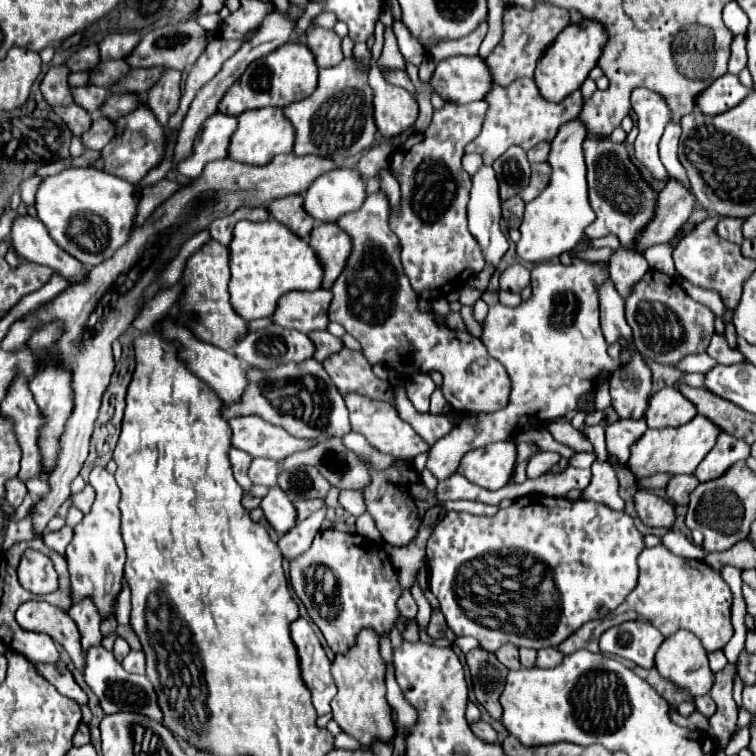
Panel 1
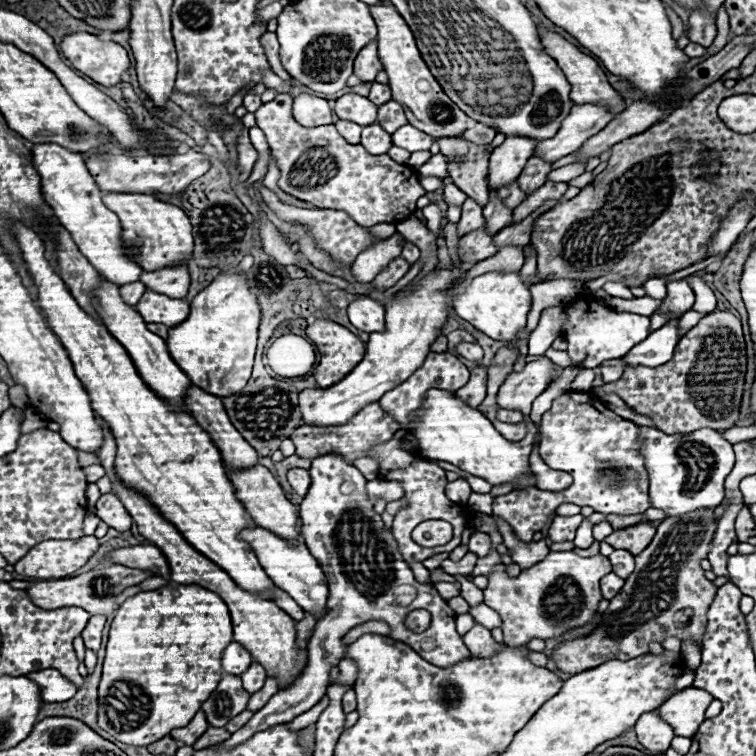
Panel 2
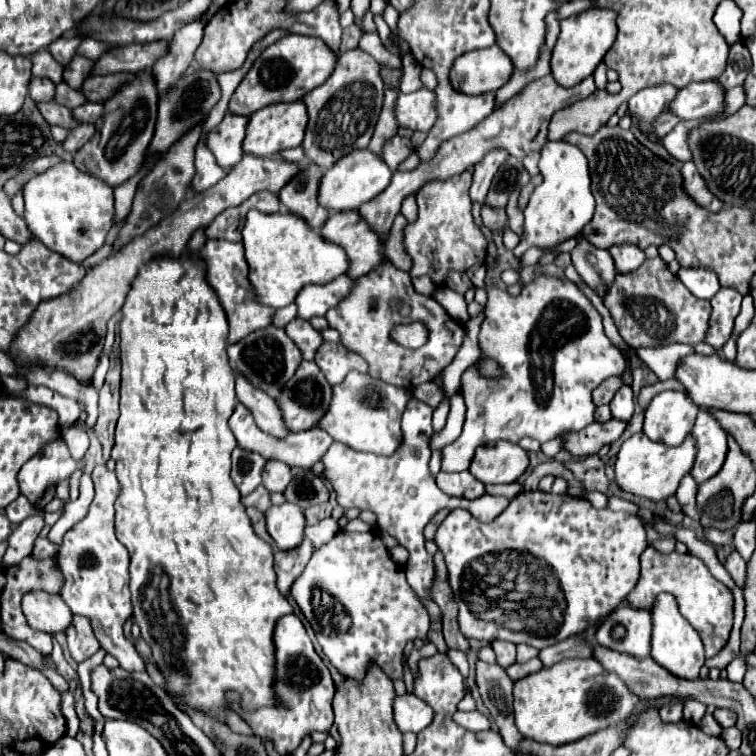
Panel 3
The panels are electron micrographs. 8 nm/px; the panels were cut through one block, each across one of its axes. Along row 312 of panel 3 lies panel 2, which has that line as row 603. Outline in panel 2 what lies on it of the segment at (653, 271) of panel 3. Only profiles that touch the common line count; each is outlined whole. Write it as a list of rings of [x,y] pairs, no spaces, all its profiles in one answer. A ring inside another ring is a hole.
[[[696,510],[680,518],[664,518],[648,548],[636,554],[636,568],[626,578],[624,588],[610,600],[598,628],[586,636],[562,644],[552,652],[562,672],[584,672],[606,660],[628,660],[648,654],[648,642],[662,642],[666,636],[702,642],[706,612],[716,596],[716,586],[704,576],[700,560],[708,558],[710,542],[716,532],[714,510]]]

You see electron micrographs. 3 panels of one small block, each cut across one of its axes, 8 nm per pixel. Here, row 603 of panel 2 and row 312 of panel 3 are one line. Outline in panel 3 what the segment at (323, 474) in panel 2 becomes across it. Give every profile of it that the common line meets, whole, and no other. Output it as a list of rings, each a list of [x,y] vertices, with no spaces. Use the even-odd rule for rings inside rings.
[[[384,258],[384,262],[376,266],[376,270],[370,270],[368,274],[356,278],[356,288],[338,306],[328,310],[326,320],[330,328],[340,332],[342,344],[348,350],[364,356],[370,366],[372,378],[406,390],[414,390],[418,384],[430,382],[432,376],[436,376],[452,362],[466,338],[466,330],[456,320],[452,320],[436,300],[416,294],[410,274],[398,270],[388,258]],[[416,320],[428,326],[430,338],[422,348],[406,350],[390,338],[390,332],[396,324],[412,324]]]

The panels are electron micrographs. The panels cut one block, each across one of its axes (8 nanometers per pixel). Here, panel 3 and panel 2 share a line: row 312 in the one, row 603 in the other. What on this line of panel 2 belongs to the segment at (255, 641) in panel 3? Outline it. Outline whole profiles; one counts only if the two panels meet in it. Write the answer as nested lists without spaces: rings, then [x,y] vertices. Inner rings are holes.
[[[168,584],[158,590],[130,596],[116,612],[106,644],[106,660],[100,680],[100,700],[108,696],[114,682],[140,686],[150,698],[150,716],[128,732],[116,732],[106,714],[98,714],[98,724],[116,740],[130,746],[148,746],[164,738],[170,730],[186,726],[200,710],[202,702],[216,690],[222,678],[222,652],[232,642],[232,620],[224,600],[202,588]]]

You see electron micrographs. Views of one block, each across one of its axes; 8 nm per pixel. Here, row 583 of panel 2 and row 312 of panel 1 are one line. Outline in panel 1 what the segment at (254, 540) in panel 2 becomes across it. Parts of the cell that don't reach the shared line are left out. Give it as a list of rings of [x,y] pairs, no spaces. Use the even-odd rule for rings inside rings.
[[[322,288],[314,292],[288,292],[276,304],[272,322],[288,330],[298,330],[302,334],[326,330],[330,324],[328,320],[330,300],[332,292]]]

